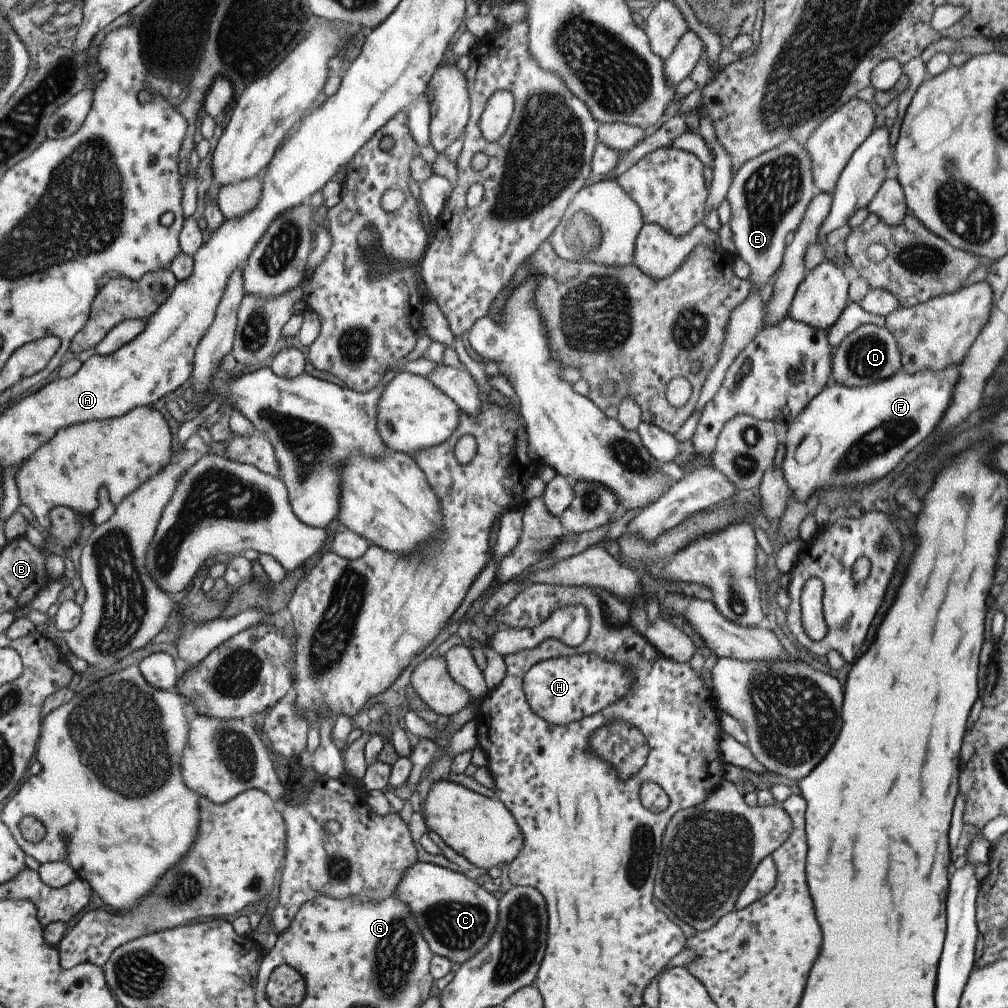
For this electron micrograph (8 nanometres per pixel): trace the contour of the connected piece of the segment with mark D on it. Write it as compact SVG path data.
M862 324L850 332L832 350L831 376L835 383L846 387L866 387L888 379L902 368L894 336L885 328Z

